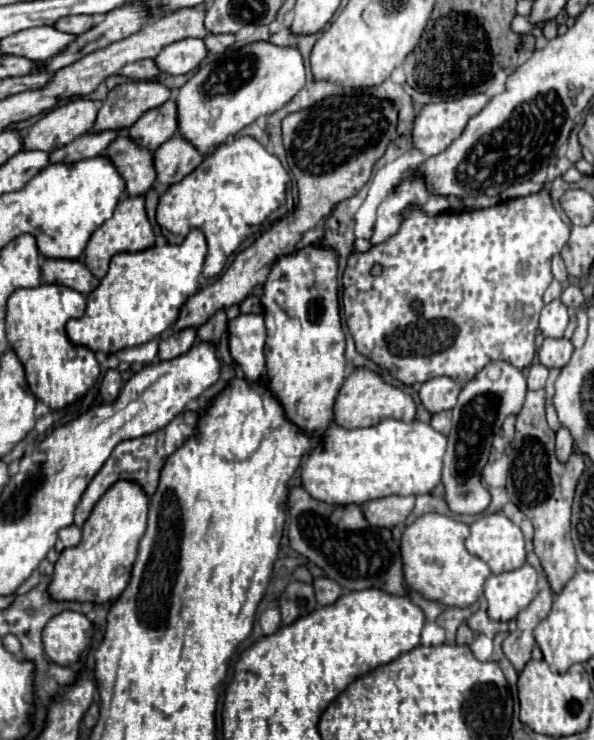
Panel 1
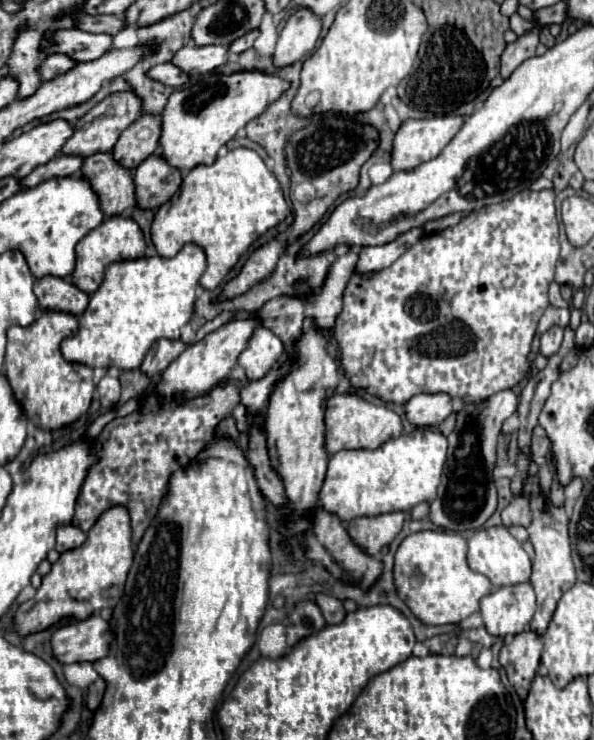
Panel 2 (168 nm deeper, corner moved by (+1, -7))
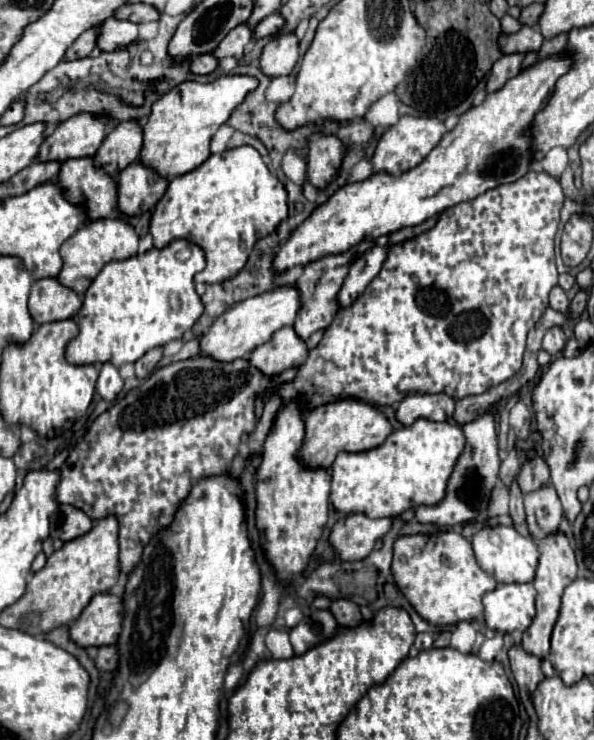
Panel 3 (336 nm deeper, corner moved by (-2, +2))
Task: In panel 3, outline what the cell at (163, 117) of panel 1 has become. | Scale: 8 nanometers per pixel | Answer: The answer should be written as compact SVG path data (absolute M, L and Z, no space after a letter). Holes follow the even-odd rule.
M138 120L118 122L116 128L112 128L112 132L98 148L94 162L96 166L102 166L108 174L118 174L128 164L140 158L142 142L144 142L144 130Z

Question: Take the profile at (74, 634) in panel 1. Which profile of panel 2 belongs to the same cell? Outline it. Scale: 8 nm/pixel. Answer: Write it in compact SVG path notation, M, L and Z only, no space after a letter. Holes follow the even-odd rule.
M91 615L83 621L59 627L51 639L51 645L61 663L93 663L109 653L111 639L113 631L109 633L109 623L101 615Z

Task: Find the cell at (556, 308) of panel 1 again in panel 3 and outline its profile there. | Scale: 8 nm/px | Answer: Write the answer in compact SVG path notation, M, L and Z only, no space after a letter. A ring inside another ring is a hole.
M554 326L550 328L546 334L544 334L544 340L542 340L542 348L550 354L550 356L556 356L566 344L566 336L562 332L560 326Z

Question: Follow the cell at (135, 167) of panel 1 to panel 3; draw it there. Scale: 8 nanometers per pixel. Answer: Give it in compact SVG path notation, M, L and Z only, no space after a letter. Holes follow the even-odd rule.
M90 156L86 158L72 158L64 160L58 184L66 190L66 198L74 204L88 206L88 218L106 218L108 214L116 212L118 208L118 182L112 178L104 168L98 168Z

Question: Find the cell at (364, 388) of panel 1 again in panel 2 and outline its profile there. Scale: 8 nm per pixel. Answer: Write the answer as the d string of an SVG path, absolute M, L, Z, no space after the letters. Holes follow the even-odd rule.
M333 395L325 409L325 451L333 455L341 449L377 449L385 441L399 437L403 431L401 419L387 407L377 407L363 401L359 395Z

